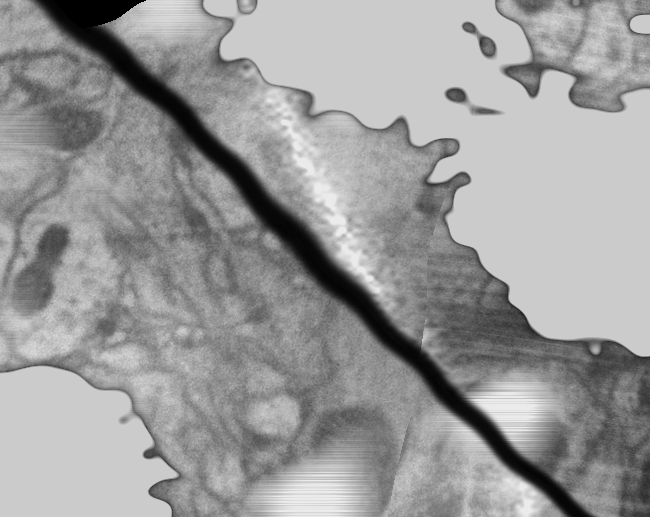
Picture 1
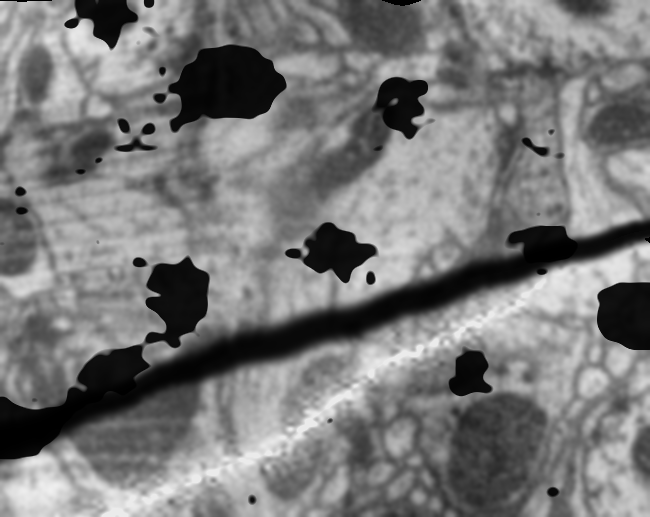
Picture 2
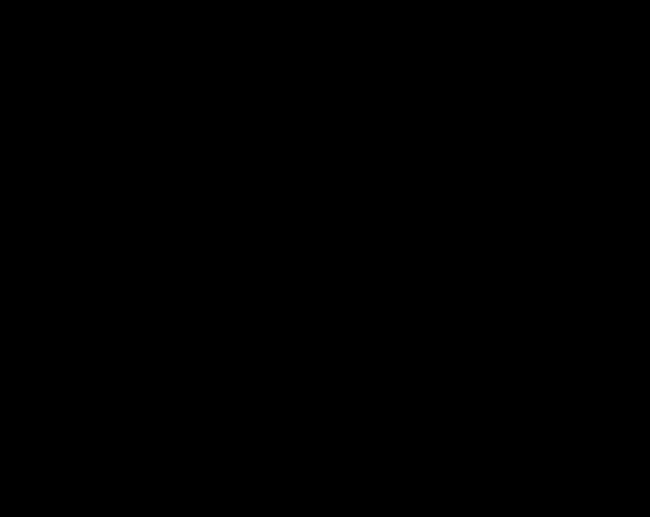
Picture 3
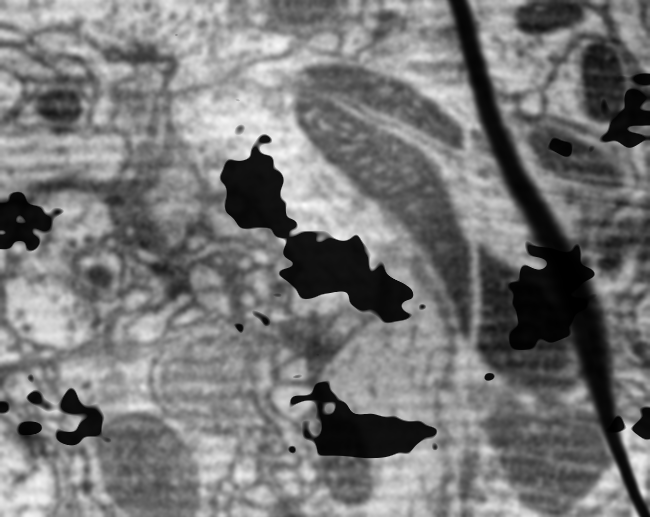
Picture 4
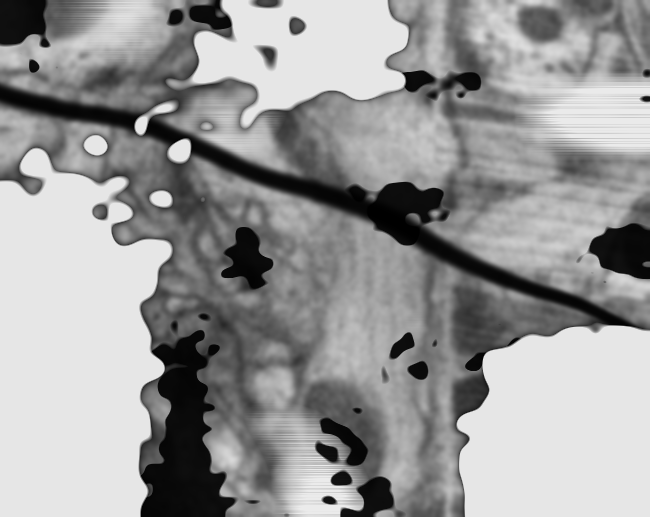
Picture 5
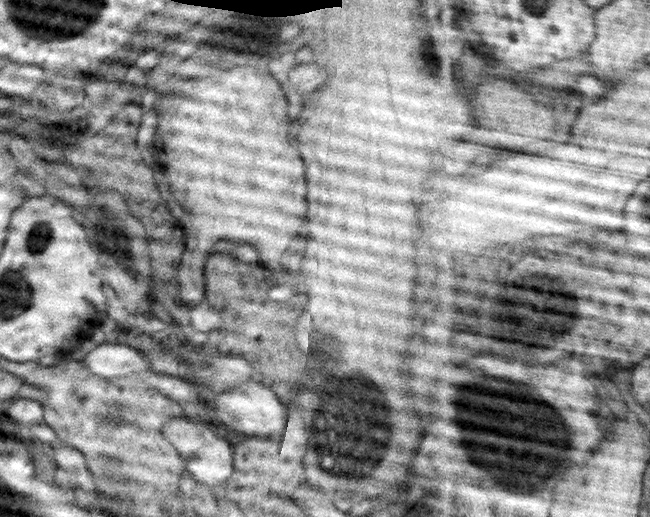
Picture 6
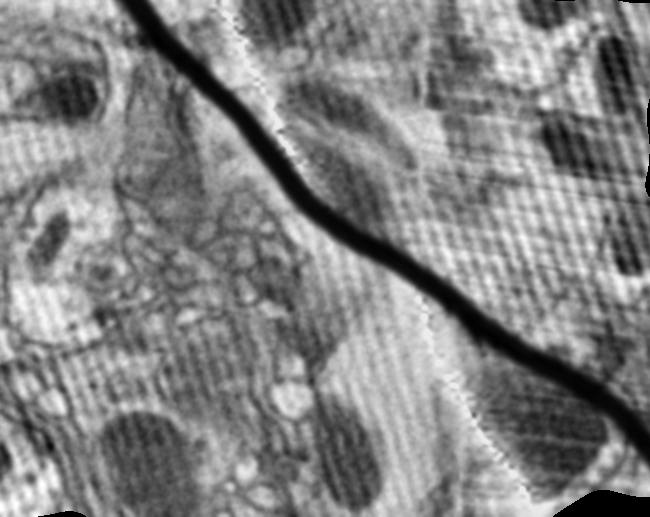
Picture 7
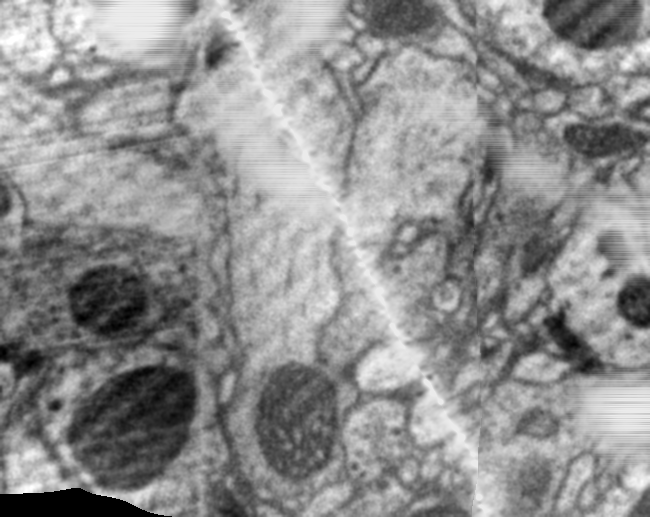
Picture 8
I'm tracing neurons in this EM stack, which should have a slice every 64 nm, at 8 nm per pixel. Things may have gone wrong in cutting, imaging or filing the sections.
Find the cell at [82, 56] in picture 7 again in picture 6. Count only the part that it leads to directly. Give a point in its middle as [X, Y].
[14, 80]

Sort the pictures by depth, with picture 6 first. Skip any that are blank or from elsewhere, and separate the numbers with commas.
6, 8, 1, 5, 2, 7, 4

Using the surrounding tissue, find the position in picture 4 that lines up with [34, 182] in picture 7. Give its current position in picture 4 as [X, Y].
[25, 185]

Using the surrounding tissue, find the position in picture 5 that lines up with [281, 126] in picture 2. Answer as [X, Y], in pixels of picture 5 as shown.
[377, 136]

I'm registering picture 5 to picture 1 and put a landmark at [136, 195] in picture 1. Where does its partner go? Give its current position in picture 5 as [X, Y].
[130, 161]

